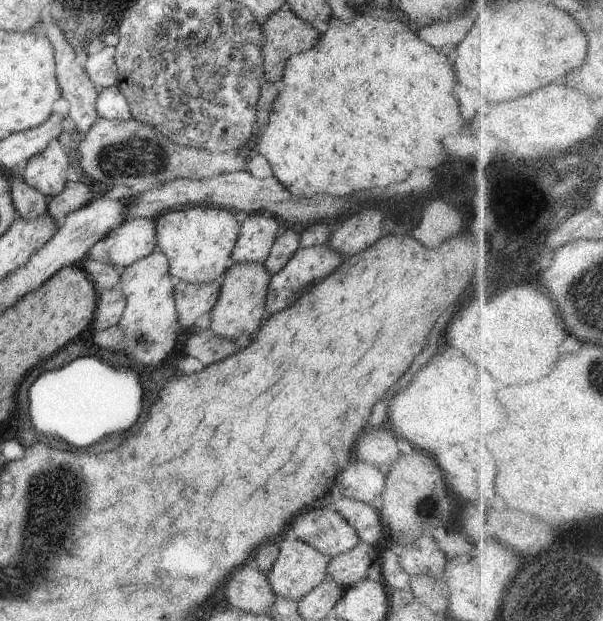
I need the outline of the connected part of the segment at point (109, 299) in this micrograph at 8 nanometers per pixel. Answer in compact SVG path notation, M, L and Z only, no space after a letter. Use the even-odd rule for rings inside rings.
M119 288L100 291L97 295L96 309L93 313L93 329L102 331L117 326L125 310L125 297Z

